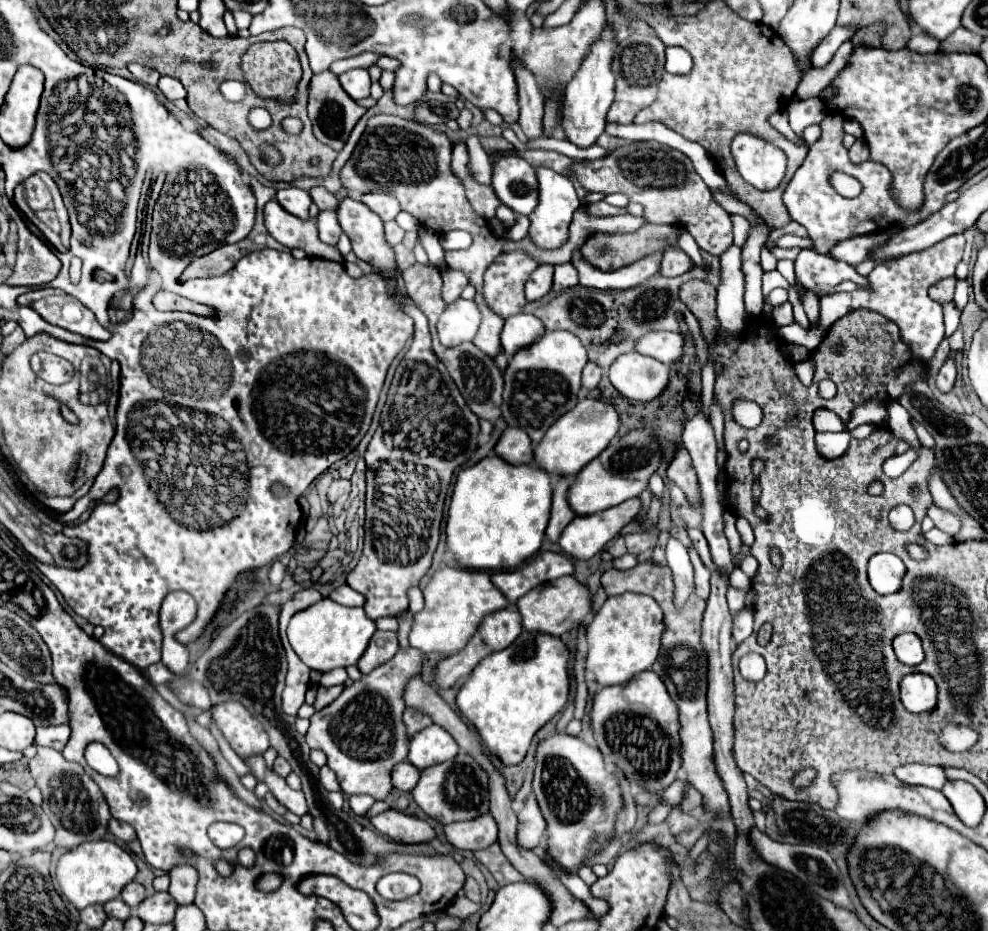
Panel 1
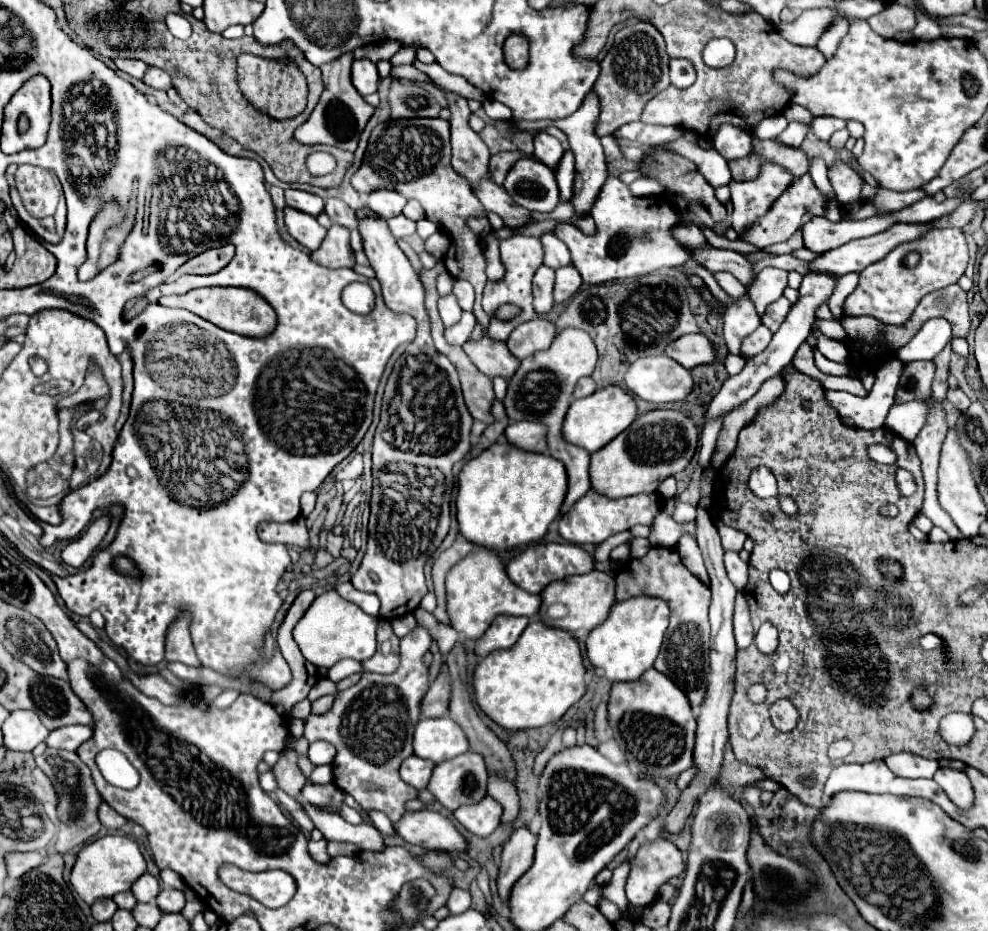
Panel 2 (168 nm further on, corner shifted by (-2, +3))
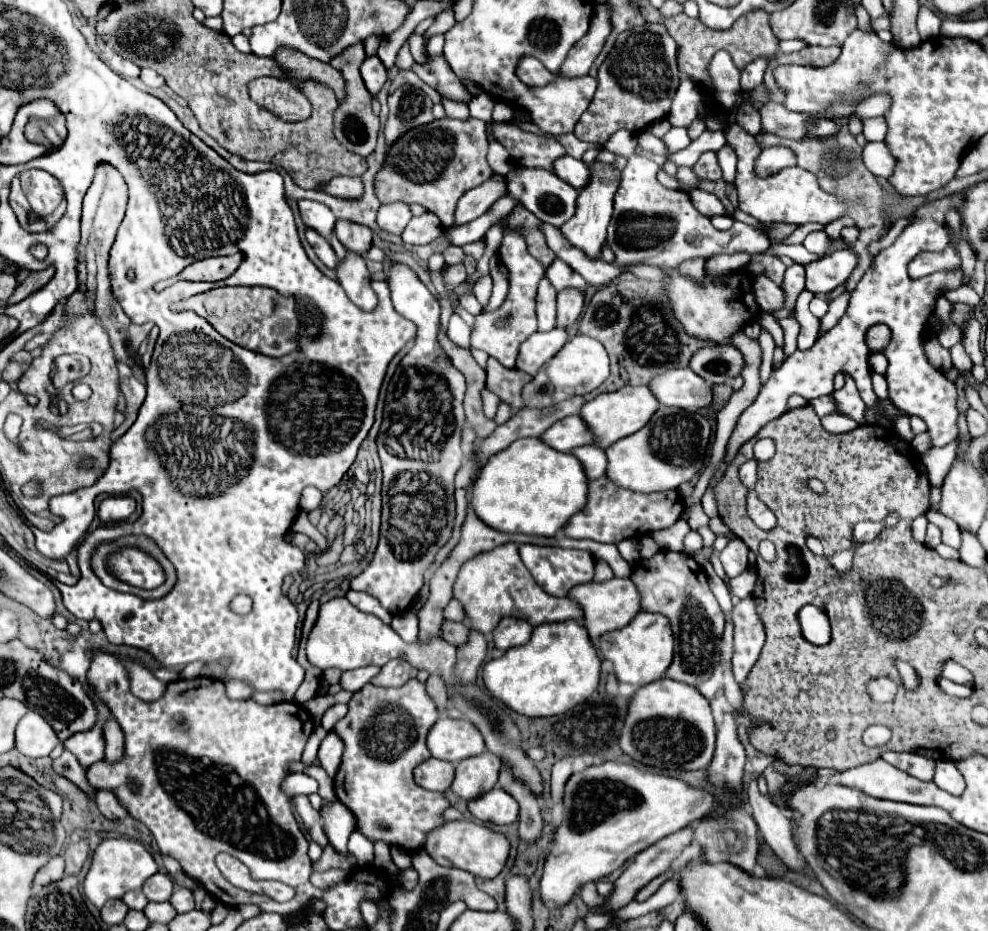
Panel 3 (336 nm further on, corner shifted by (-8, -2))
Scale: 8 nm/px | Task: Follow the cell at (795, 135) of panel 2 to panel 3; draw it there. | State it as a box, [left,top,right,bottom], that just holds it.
[755,146,797,176]

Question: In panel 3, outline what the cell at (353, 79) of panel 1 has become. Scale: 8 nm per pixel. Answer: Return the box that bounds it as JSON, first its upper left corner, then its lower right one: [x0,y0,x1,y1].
[361,56,387,96]

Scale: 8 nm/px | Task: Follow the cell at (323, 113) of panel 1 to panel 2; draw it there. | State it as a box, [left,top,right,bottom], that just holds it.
[295,53,373,151]

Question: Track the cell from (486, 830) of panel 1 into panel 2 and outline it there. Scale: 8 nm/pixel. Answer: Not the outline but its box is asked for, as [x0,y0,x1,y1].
[455,797,503,837]

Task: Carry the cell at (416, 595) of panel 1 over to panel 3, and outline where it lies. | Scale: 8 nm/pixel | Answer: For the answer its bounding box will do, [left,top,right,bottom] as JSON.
[443,598,465,622]

